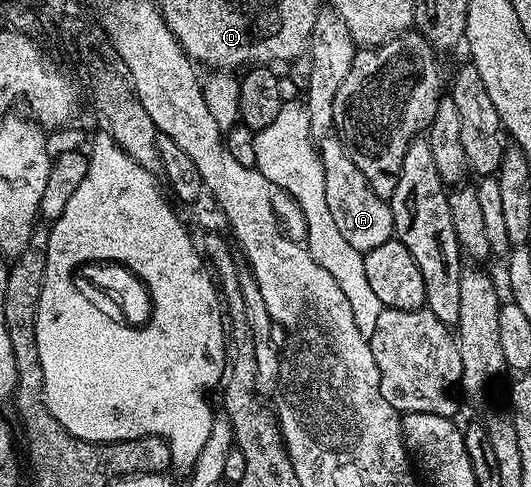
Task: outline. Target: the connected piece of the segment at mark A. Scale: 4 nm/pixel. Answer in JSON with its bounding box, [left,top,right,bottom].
[317,135,395,254]

